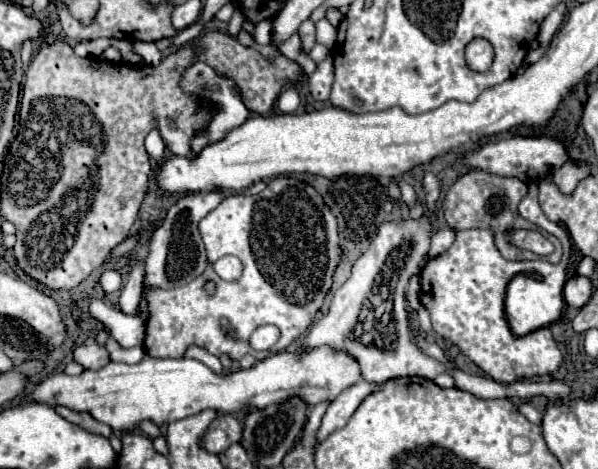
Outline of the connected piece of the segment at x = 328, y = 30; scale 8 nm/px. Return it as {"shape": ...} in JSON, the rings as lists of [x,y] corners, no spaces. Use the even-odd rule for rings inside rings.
{"shape":[[[321,18],[315,26],[317,26],[317,44],[323,44],[331,50],[337,40],[337,28],[333,24],[329,24],[327,18]]]}

